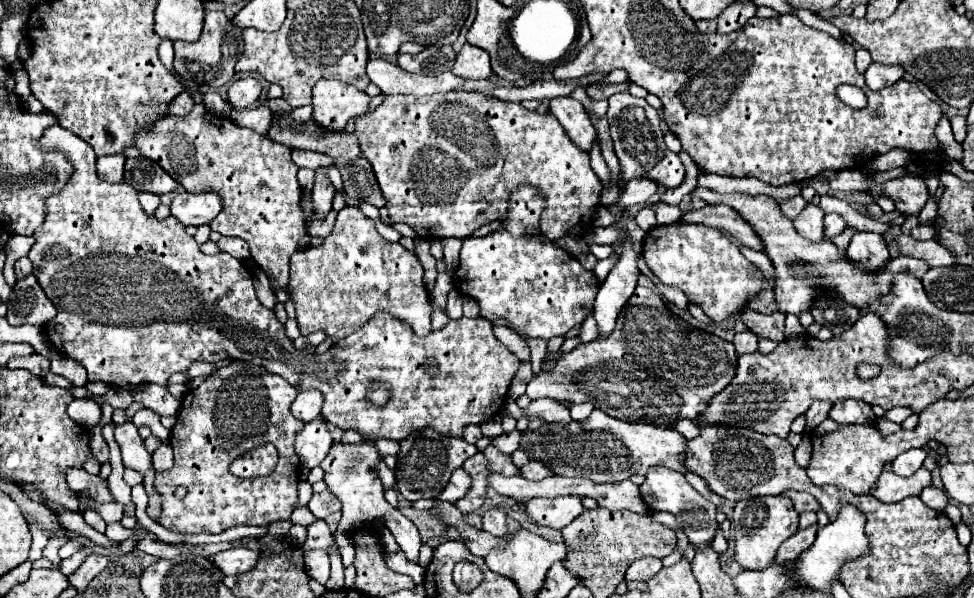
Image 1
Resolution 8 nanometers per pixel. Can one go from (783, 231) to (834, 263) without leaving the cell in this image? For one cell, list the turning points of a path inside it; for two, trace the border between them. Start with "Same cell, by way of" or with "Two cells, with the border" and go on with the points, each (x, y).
Same cell, by way of (832, 266)

